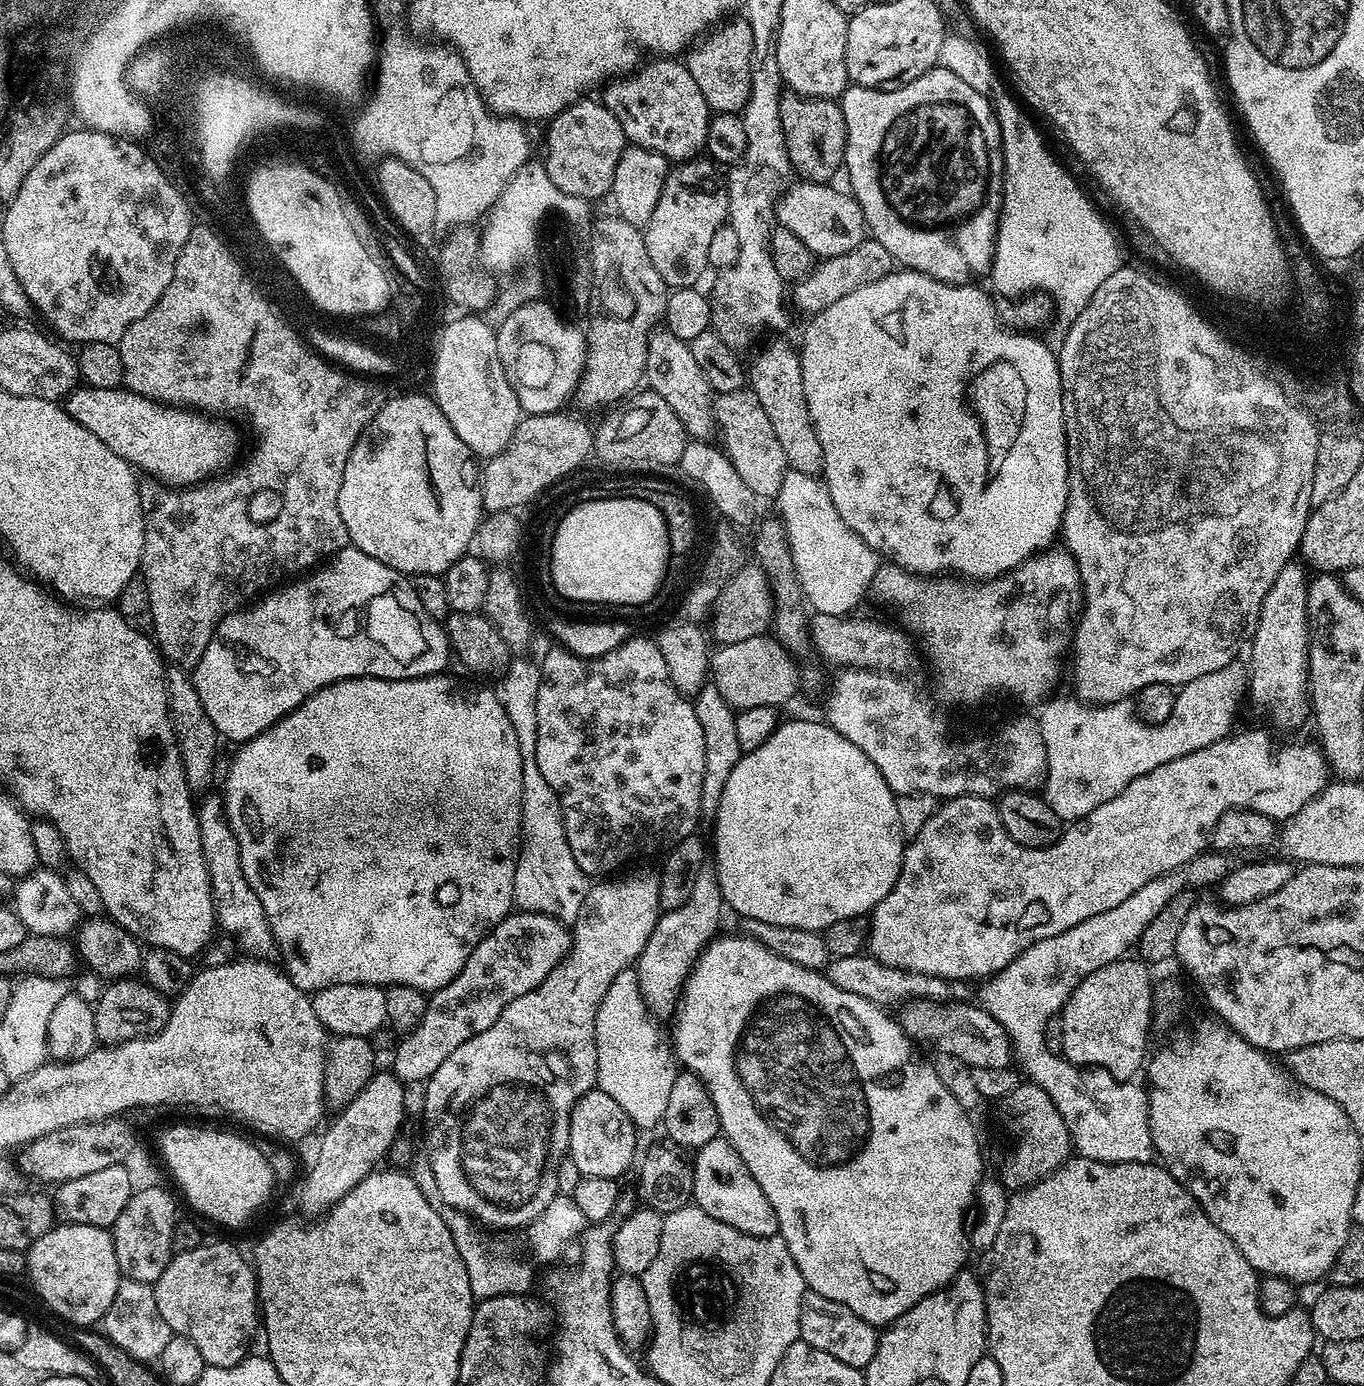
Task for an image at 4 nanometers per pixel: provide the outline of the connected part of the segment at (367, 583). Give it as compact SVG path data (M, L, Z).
M349 546L340 549L331 562L308 575L293 579L296 580L293 584L277 592L269 591L260 598L265 600L255 601L257 604L253 608L244 606L222 616L212 641L191 673L198 698L202 706L206 706L206 714L210 714L210 722L214 722L225 741L254 739L320 688L335 684L337 680L351 680L353 676L413 680L419 676L434 676L447 669L444 668L448 656L450 660L447 631L441 621L426 614L422 602L418 602L418 594L414 594L411 579L403 572Z

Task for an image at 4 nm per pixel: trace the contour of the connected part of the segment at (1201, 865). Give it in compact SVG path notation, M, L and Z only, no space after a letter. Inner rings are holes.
M1208 850L1199 856L1193 857L1179 870L1171 871L1163 876L1155 876L1142 890L1134 890L1126 902L1114 906L1114 910L1106 910L1094 918L1086 918L1086 922L1078 922L1070 930L1066 930L1057 936L1051 936L1045 940L1039 940L1037 944L1030 945L1022 954L1014 957L1003 970L994 976L989 976L979 985L979 1003L982 1007L1004 1027L1004 1032L1011 1041L1011 1055L1015 1063L1020 1063L1019 1071L1031 1083L1036 1084L1050 1096L1050 1102L1062 1114L1062 1118L1068 1127L1068 1133L1072 1139L1072 1147L1079 1155L1086 1158L1094 1158L1098 1162L1107 1164L1146 1164L1153 1159L1152 1131L1148 1125L1148 1102L1145 1089L1140 1089L1136 1082L1112 1082L1109 1088L1103 1092L1100 1088L1092 1088L1092 1084L1083 1076L1081 1069L1061 1058L1057 1053L1051 1052L1046 1046L1046 1022L1063 1009L1068 1000L1068 995L1076 989L1094 970L1106 966L1110 962L1121 959L1128 947L1139 945L1142 930L1150 926L1154 914L1174 898L1174 894L1185 891L1188 884L1212 884L1219 885L1220 881L1228 875L1230 863L1227 855L1216 850Z

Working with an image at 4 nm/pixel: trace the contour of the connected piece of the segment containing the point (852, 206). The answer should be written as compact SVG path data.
M800 182L789 187L778 201L779 227L794 230L818 258L846 254L846 250L854 250L854 246L866 238L866 221L860 201L832 187L836 186Z

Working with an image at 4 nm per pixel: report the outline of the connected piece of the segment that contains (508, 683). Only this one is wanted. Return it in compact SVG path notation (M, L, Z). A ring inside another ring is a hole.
M514 658L506 674L499 677L497 684L500 685L495 685L496 697L502 702L502 710L506 710L506 718L510 718L510 726L514 726L518 750L522 750L522 847L516 857L512 899L519 911L537 912L568 926L580 916L590 880L580 869L578 862L574 862L574 854L570 854L570 842L566 838L560 800L550 782L542 778L542 770L538 770L536 743L540 664L537 661Z

